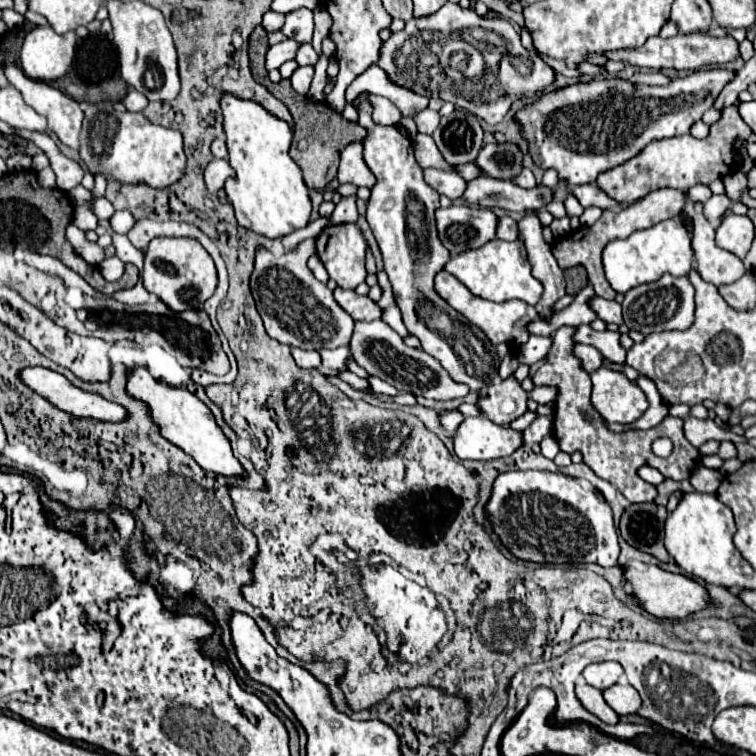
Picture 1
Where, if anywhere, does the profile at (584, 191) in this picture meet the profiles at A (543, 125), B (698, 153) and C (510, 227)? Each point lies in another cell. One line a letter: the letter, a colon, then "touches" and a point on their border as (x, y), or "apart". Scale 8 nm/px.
A: touches (582, 183)
B: touches (607, 194)
C: apart

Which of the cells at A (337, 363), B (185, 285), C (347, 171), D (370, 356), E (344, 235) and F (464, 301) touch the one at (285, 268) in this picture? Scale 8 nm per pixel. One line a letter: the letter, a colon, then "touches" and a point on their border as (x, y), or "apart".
A: touches (333, 348)
B: apart
C: apart
D: touches (352, 333)
E: touches (315, 246)
F: apart

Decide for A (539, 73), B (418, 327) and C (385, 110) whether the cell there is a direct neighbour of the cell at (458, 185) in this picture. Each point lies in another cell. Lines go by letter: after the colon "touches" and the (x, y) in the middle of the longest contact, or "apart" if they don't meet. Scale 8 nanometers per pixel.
A: apart
B: touches (428, 183)
C: apart

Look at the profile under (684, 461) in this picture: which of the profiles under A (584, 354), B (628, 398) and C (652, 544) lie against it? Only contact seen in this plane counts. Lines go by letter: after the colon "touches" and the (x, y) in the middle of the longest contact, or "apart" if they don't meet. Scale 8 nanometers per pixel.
A: touches (579, 361)
B: touches (592, 404)
C: touches (642, 502)

